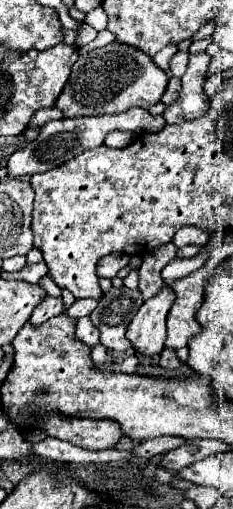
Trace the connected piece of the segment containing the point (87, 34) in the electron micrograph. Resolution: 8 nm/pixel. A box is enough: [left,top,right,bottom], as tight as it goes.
[76,21,97,46]

